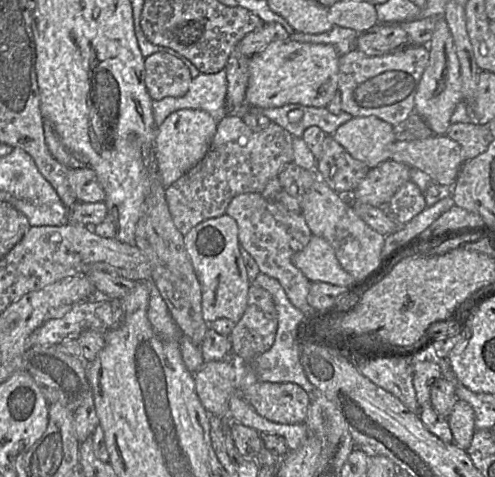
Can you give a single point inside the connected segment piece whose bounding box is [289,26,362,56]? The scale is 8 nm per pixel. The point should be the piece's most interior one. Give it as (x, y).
(343, 39)

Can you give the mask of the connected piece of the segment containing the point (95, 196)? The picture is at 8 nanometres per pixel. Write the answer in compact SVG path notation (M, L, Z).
M90 167L70 168L67 178L78 201L93 203L105 200L105 192Z

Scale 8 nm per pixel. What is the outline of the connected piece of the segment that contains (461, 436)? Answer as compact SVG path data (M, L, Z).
M458 400L446 419L453 435L453 443L466 451L476 430L473 408L467 402Z

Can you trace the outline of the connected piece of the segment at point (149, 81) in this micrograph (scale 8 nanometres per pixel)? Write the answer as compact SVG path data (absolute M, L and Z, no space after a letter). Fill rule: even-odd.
M166 52L144 58L145 86L153 101L168 96L182 96L189 89L192 75L187 65Z

